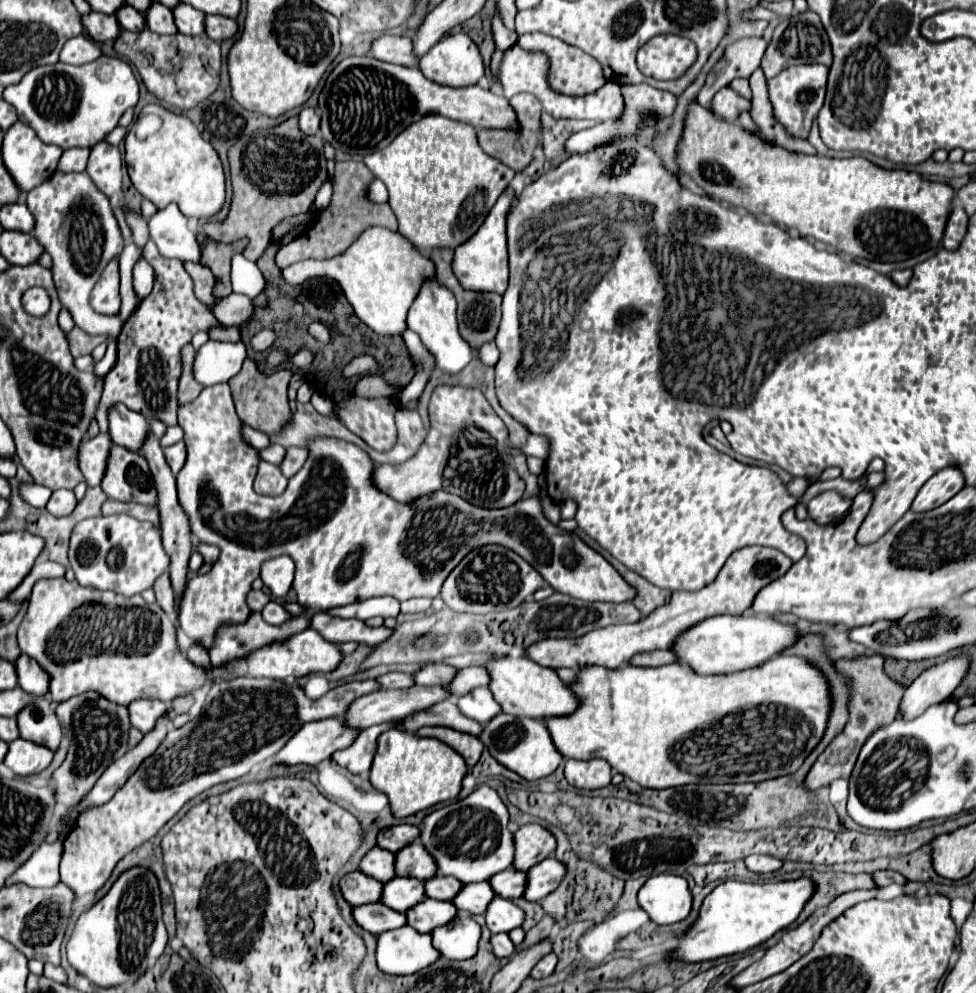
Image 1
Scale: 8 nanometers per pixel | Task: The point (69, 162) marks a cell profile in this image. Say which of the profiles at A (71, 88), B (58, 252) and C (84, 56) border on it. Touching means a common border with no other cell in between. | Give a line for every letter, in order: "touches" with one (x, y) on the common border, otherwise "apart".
A: touches (76, 147)
B: touches (70, 172)
C: apart

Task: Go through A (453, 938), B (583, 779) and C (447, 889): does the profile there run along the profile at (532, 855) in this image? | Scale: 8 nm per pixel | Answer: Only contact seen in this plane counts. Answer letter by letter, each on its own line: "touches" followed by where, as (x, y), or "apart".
A: apart
B: apart
C: apart

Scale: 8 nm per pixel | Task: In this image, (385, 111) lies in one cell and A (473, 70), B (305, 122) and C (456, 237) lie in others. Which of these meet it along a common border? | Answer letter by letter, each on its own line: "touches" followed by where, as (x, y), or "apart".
A: touches (442, 83)
B: touches (319, 120)
C: touches (416, 121)

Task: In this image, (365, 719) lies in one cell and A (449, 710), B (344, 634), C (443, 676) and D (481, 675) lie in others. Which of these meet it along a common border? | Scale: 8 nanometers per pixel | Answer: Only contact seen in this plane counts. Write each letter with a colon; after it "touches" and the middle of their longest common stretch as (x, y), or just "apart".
A: touches (427, 708)
B: apart
C: touches (429, 685)
D: touches (449, 690)

